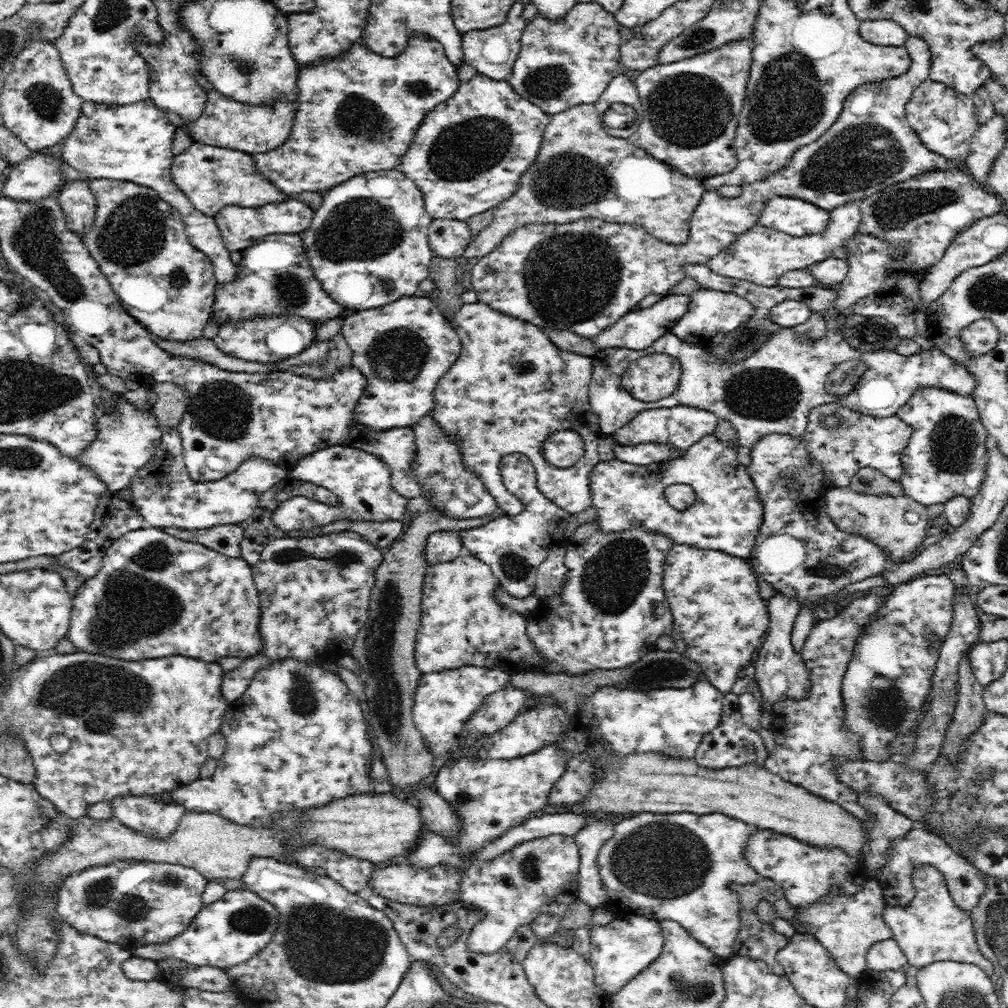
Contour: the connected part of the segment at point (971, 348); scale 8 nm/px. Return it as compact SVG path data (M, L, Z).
M980 319L968 324L962 333L962 347L972 357L982 357L988 350L992 350L998 341L998 329L990 319Z

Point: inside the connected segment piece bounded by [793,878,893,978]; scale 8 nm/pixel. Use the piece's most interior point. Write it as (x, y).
(847, 926)

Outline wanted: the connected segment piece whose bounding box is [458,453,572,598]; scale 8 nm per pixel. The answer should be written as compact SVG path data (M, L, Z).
M525 454L504 455L500 470L505 487L523 496L525 505L522 512L516 515L505 514L487 524L458 533L464 552L488 564L504 591L512 597L526 598L534 593L538 567L547 559L552 549L561 545L564 534L569 530L572 515L540 492L534 465Z

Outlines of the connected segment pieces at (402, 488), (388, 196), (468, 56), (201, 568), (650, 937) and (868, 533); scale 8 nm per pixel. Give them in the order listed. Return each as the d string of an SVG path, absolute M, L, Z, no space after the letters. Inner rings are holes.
M354 420L350 428L348 428L348 438L349 446L368 452L388 465L390 469L390 482L392 489L394 489L396 493L407 499L422 495L420 483L418 483L418 479L416 479L416 475L412 473L412 467L410 467L412 458L416 456L416 443L414 442L416 437L414 437L414 429L412 429L412 427L373 430L371 427L368 428L366 425Z
M397 168L360 174L320 192L320 195L322 204L314 211L311 226L301 236L314 274L330 298L346 309L359 311L414 295L420 282L429 278L434 255L428 241L433 218L424 208L424 195L418 185ZM386 282L393 283L391 292L386 289Z
M515 2L509 10L507 19L498 26L484 30L470 30L462 33L463 62L473 66L480 74L496 80L509 80L512 66L521 50L521 36L526 26L523 17L523 4Z
M142 526L117 538L103 556L98 574L85 580L73 598L67 638L77 651L126 661L182 655L204 662L237 656L255 657L264 650L259 627L261 601L252 565L196 542L180 540L156 527Z
M633 916L628 919L612 919L605 926L595 926L590 929L590 956L595 983L608 994L618 992L632 978L648 968L662 952L664 935L660 921L648 917Z
M849 486L834 487L825 494L826 512L844 532L859 534L887 550L890 560L910 561L910 554L924 542L931 525L926 507L908 495L872 495L858 493Z

